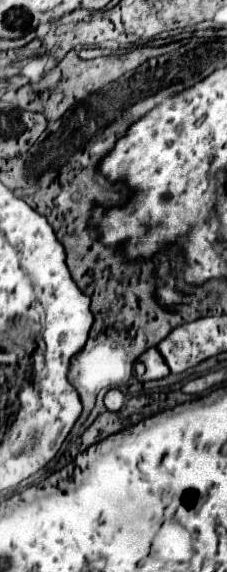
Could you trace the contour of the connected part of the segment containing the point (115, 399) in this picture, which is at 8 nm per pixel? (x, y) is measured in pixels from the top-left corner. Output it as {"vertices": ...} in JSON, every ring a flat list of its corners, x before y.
{"vertices":[[111,388,107,394,105,394,105,408,107,410,111,410,111,412,117,412,121,406,123,406,123,394,121,394,121,390,117,390,117,388]]}

